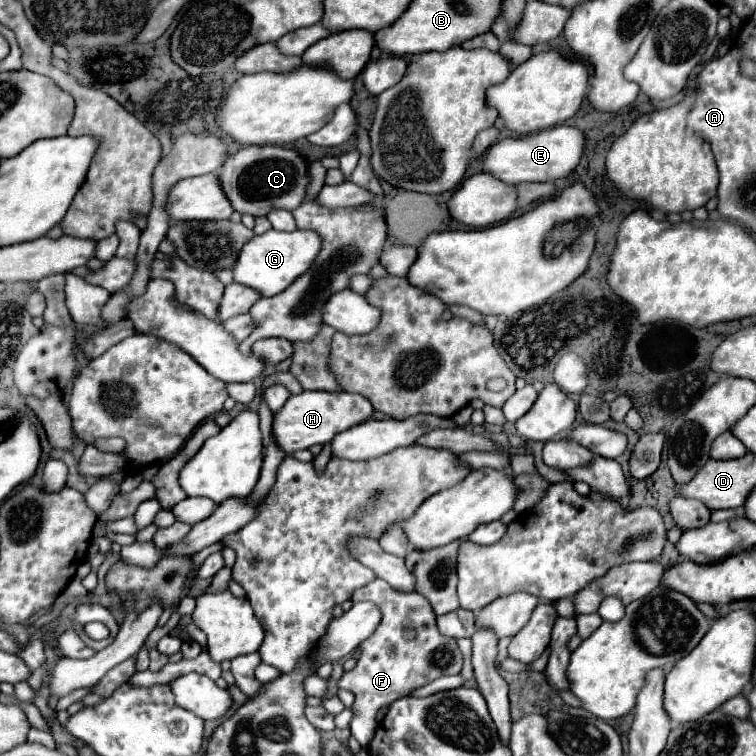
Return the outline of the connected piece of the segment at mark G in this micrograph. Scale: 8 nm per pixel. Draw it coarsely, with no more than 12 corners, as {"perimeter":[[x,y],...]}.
{"perimeter":[[271,229],[233,275],[263,297],[285,291],[321,251],[315,231]]}

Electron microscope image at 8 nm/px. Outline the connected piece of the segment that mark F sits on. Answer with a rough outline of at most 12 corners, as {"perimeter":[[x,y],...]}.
{"perimeter":[[375,579],[351,601],[383,613],[337,683],[355,695],[361,747],[375,715],[441,675],[457,641],[423,595]]}

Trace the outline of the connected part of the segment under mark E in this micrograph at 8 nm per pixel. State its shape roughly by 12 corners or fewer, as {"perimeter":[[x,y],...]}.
{"perimeter":[[559,125],[503,139],[481,157],[513,185],[565,179],[585,133]]}

